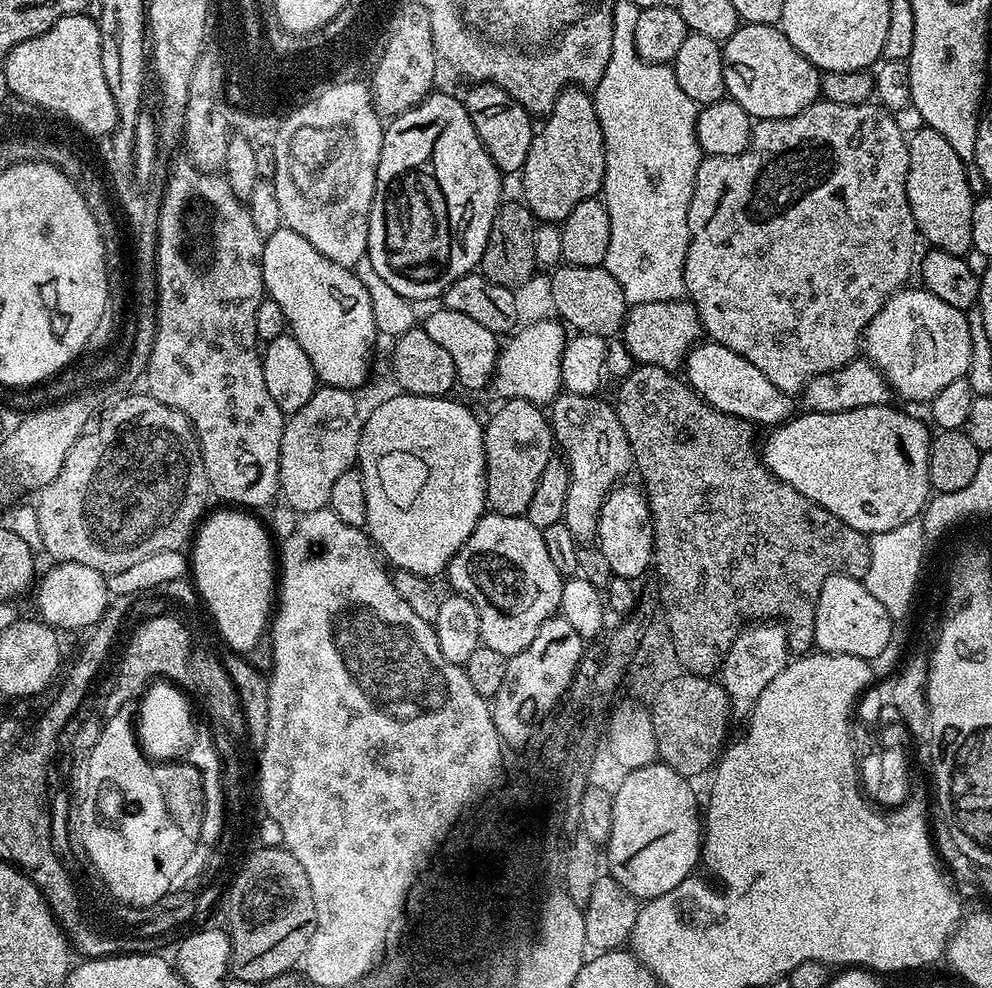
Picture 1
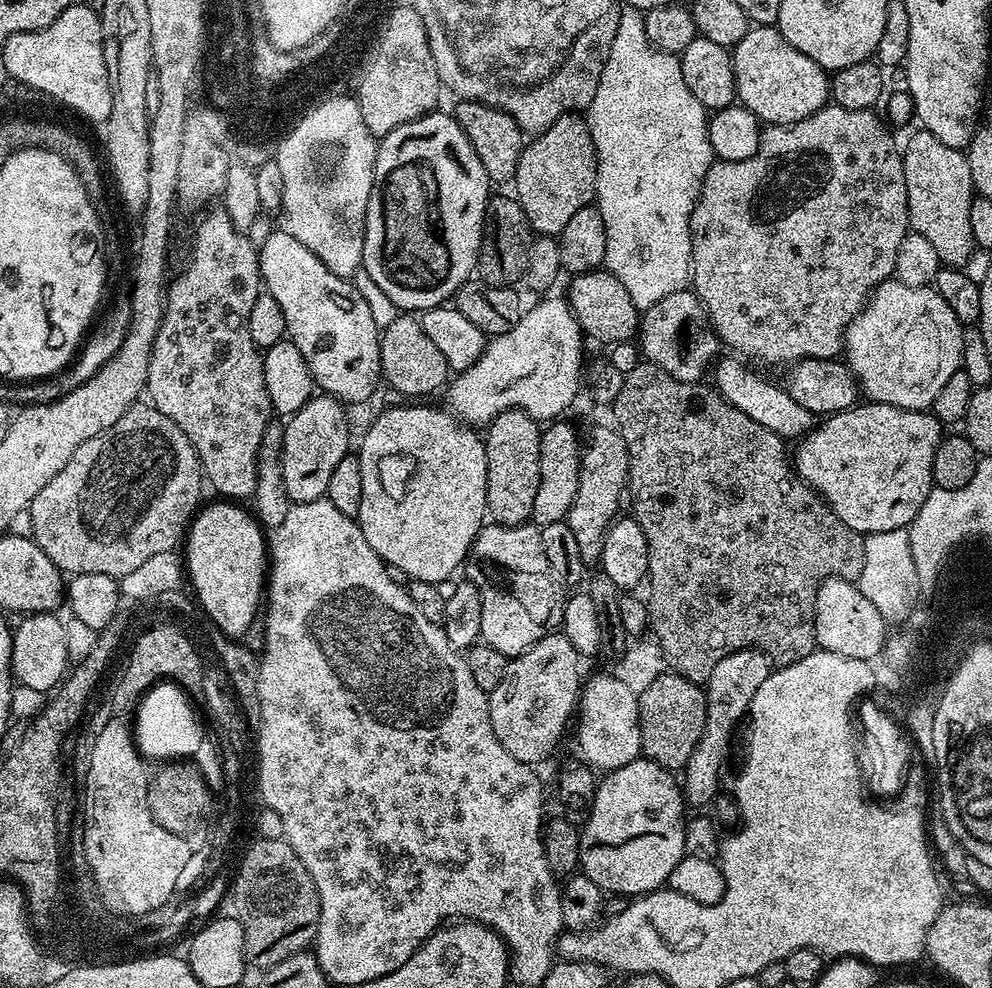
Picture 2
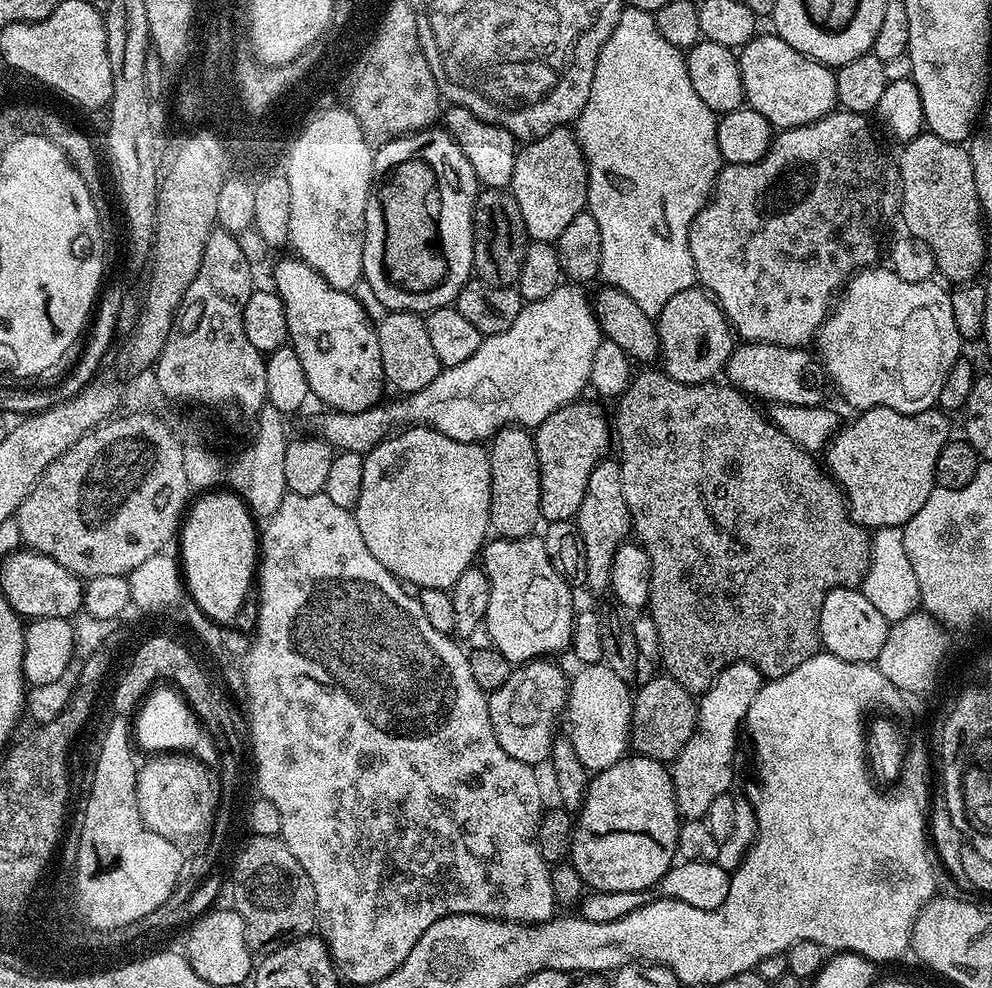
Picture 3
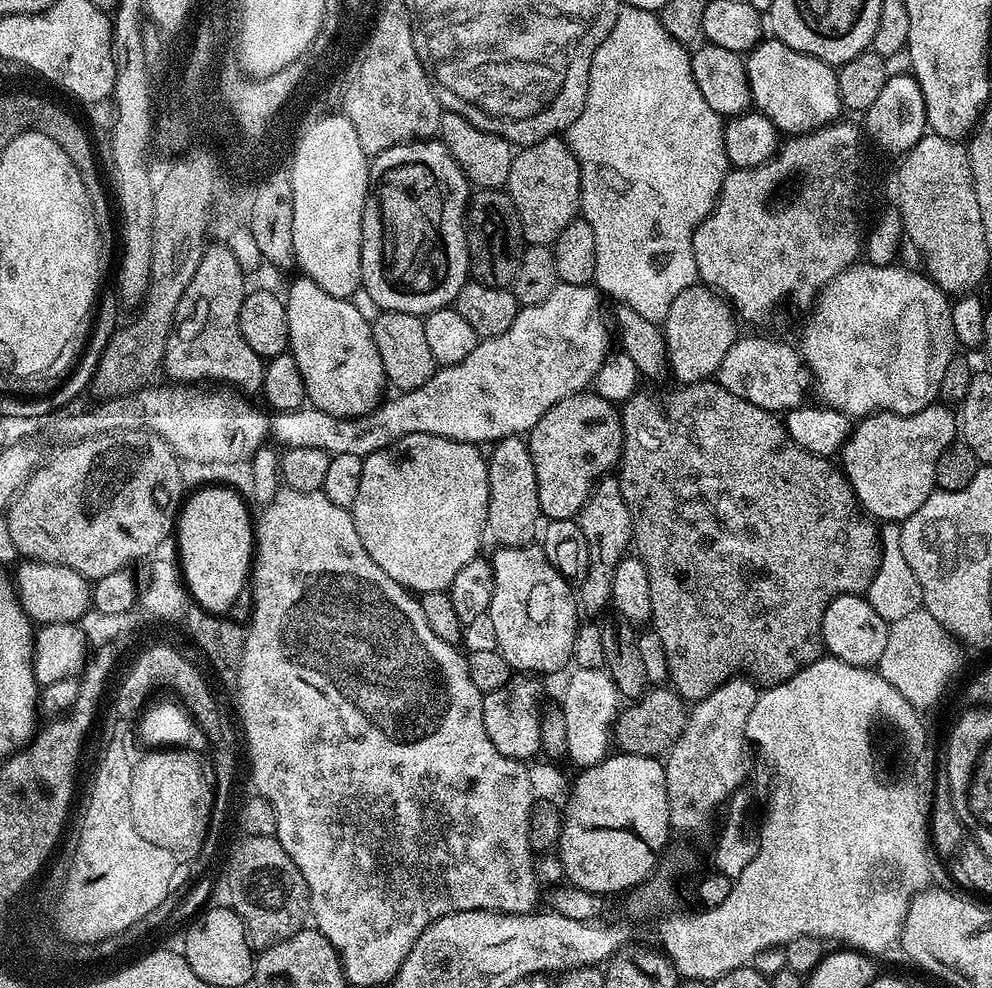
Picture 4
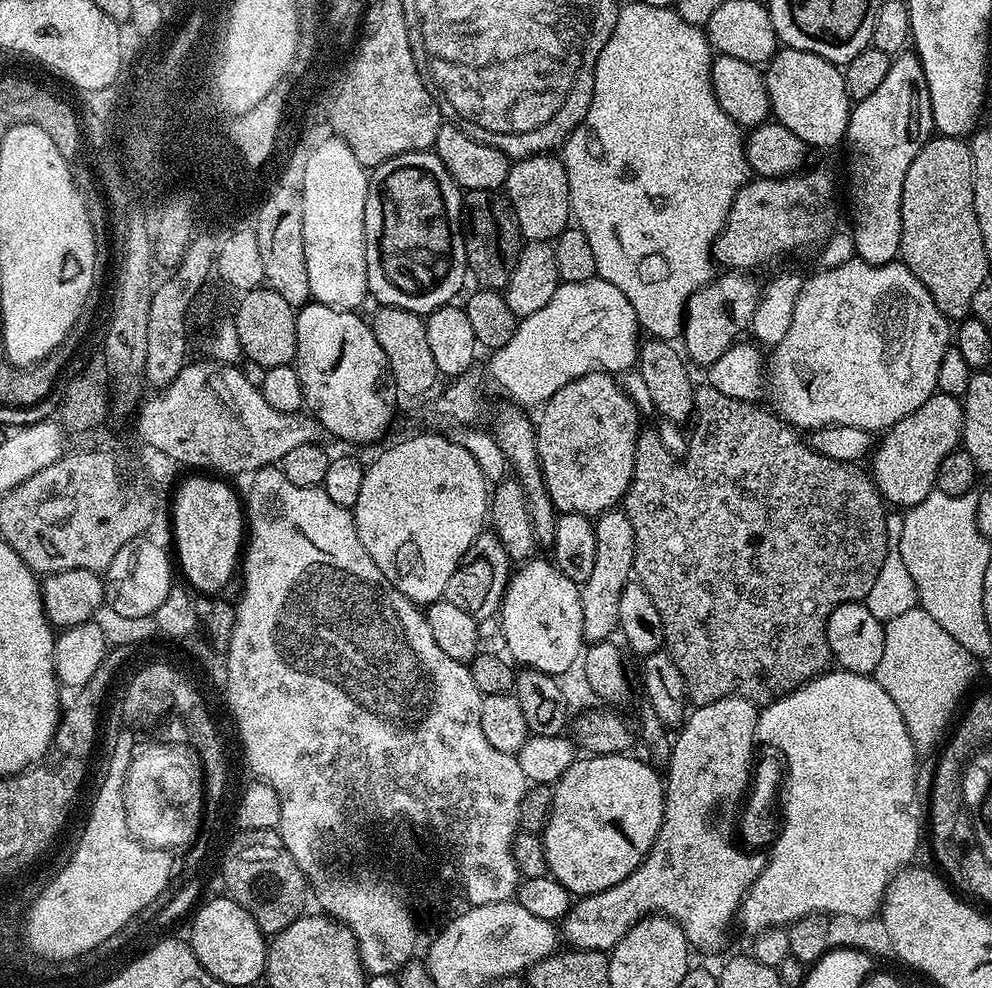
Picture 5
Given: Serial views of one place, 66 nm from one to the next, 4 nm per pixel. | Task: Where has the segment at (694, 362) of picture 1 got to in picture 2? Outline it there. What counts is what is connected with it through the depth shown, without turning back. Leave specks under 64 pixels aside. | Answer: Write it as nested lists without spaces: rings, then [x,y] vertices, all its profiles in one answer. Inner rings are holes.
[[[721,359],[715,365],[714,376],[716,372],[716,381],[714,387],[720,393],[720,397],[724,399],[730,406],[734,406],[738,410],[742,410],[742,414],[754,418],[754,422],[758,422],[758,426],[766,426],[766,430],[770,430],[774,434],[778,434],[786,442],[799,441],[801,436],[805,436],[807,432],[812,431],[816,427],[818,420],[815,415],[806,410],[801,403],[796,402],[789,394],[787,387],[771,384],[768,380],[763,380],[760,376],[755,376],[748,368],[743,368],[739,364],[741,361]]]

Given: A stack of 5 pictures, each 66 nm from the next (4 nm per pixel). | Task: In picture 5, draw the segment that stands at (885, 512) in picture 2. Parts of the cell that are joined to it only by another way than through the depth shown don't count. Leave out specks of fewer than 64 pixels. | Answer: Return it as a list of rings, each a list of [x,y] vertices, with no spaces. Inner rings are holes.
[[[937,391],[929,400],[922,402],[914,414],[887,429],[879,437],[870,456],[870,475],[885,501],[897,509],[907,510],[929,496],[936,487],[936,475],[942,460],[958,448],[963,434],[963,403],[942,391]]]

